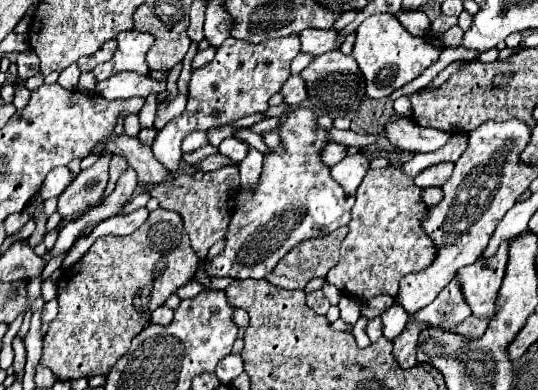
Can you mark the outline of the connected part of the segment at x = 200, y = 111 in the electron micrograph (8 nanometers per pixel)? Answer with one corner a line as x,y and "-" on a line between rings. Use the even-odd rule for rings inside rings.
299,34
265,40
261,44
249,44
245,40
227,38
217,48
213,62
209,62
203,68
193,70
185,112
175,116
169,124
165,124
151,146
157,160
163,162
163,166
169,172
175,174
179,166
179,158
181,158
181,142
187,134
195,130
221,128
243,116
251,116
255,112
267,112
269,98
275,92
279,92
285,80
291,76
289,72
291,60
299,54
299,50
301,50

